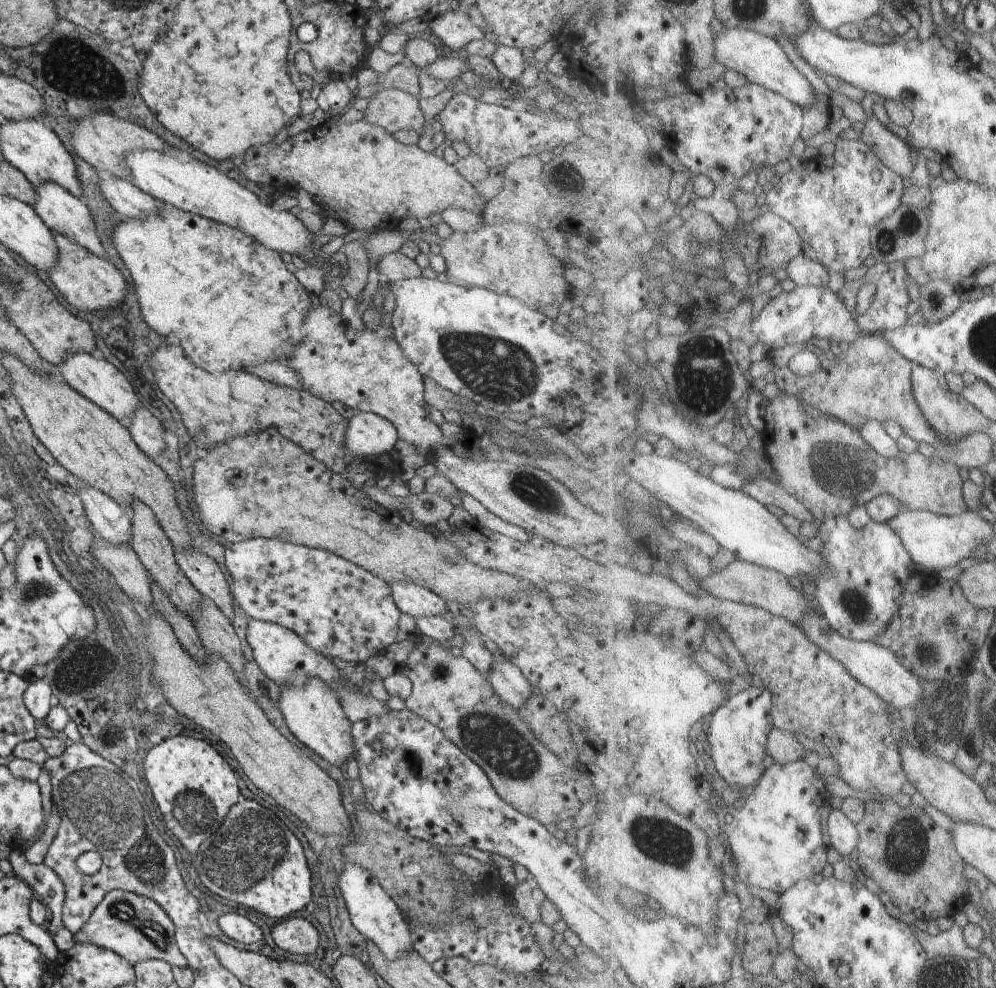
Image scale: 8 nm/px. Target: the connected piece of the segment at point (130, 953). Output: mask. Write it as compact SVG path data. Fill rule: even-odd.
M116 889L100 901L90 919L74 935L74 943L94 944L112 950L133 966L140 961L162 959L171 966L188 967L188 960L180 952L175 939L175 924L166 911L151 898L122 889Z

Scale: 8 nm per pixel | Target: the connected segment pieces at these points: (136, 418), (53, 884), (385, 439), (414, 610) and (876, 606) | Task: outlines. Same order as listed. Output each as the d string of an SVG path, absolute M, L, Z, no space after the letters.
M138 408L135 410L134 416L130 418L130 424L126 427L140 450L143 450L151 459L164 454L163 451L167 444L162 432L165 428L148 409Z
M12 850L7 857L12 865L12 874L22 879L33 890L34 895L52 910L53 919L49 922L48 932L54 940L56 928L63 926L62 906L65 888L58 875L44 863L30 863L24 854Z
M360 411L348 421L344 450L358 457L376 456L392 450L398 438L392 422L378 414Z
M400 580L400 582L392 582L390 588L396 606L401 612L409 614L414 619L424 616L444 617L447 611L443 598L415 582Z
M849 516L828 517L828 520L820 525L819 534L826 540L826 550L823 553L832 564L832 568L816 580L816 595L822 602L828 624L846 638L876 641L876 638L884 634L886 628L892 624L896 614L902 610L900 598L903 598L916 574L912 571L912 564L917 562L891 523L872 521L870 526L859 529L850 522Z

